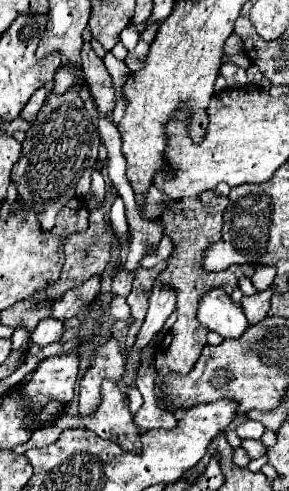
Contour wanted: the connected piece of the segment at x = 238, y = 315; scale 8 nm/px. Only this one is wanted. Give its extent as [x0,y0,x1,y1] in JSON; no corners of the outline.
[196,288,250,338]

